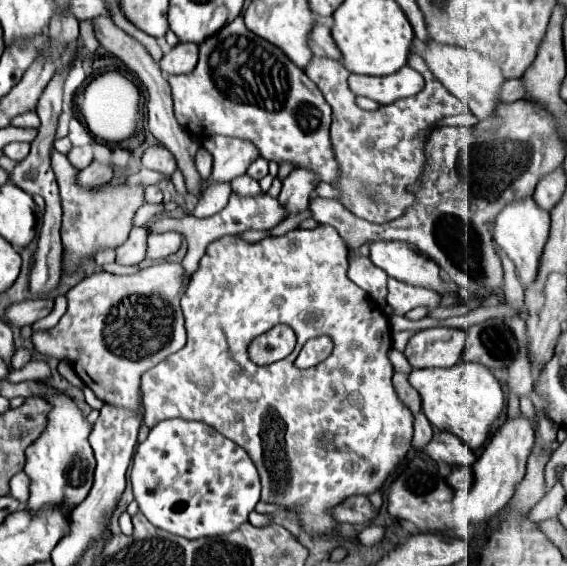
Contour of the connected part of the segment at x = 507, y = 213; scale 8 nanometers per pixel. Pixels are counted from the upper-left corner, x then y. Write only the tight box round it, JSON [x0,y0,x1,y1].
[492,197,550,285]

